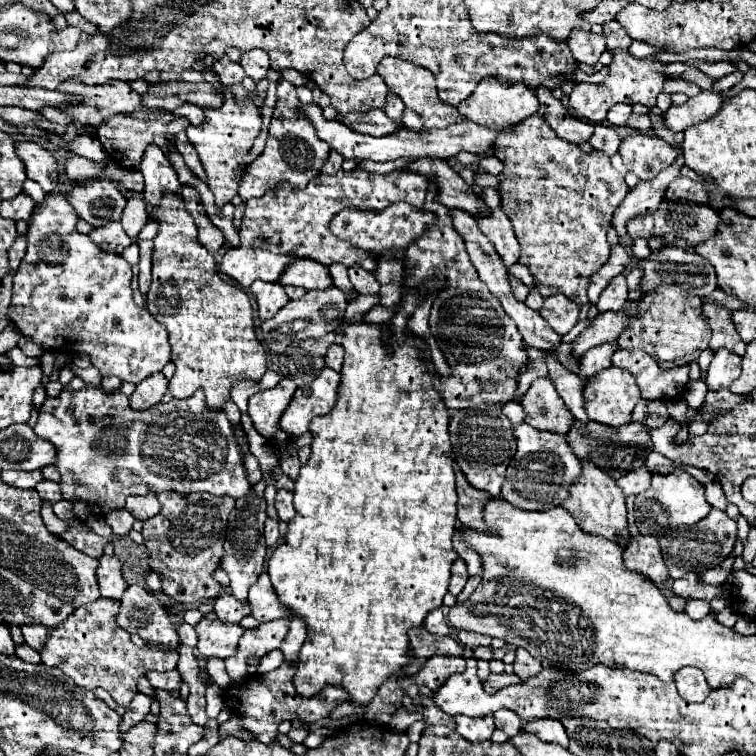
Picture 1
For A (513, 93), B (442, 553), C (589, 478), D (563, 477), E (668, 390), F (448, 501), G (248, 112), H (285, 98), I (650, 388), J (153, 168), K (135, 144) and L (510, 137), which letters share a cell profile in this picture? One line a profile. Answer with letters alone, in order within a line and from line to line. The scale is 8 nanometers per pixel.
A
B F
C
D
E I
G
H
J
K
L

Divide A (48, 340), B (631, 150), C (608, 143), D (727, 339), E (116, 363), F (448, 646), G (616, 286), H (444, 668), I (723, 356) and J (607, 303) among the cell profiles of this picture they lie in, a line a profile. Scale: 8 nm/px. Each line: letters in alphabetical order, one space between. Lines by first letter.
A E
B
C
D
F
G J
H
I

